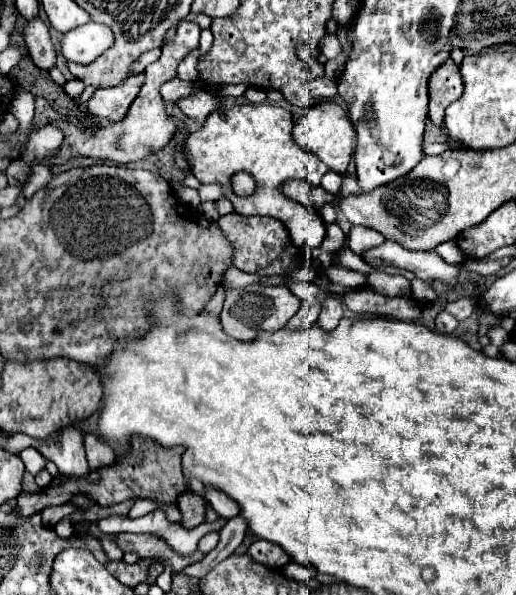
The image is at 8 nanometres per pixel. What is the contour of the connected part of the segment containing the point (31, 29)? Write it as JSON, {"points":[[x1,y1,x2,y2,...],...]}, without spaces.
{"points":[[41,19,27,21,25,43,27,43,27,49,29,49,31,61,39,69,51,71,55,67,55,49,53,49,53,43,51,43,51,37,49,37,49,29]]}

